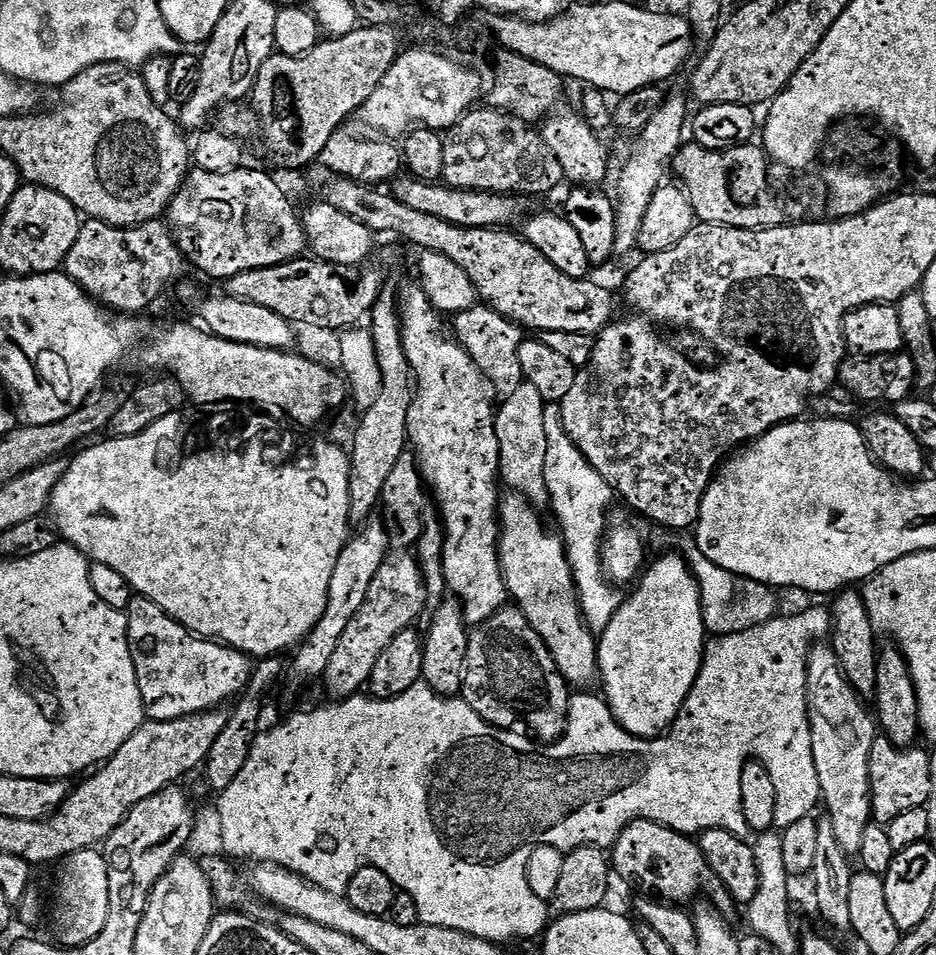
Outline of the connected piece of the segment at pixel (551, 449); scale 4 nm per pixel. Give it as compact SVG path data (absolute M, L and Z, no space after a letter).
M545 407L546 414L546 490L550 501L551 511L556 511L556 520L560 523L558 527L559 535L564 542L564 554L568 558L568 564L572 568L572 577L576 582L576 595L580 598L580 611L584 614L584 622L588 625L588 631L593 634L599 634L610 626L610 618L619 610L622 603L621 589L613 586L606 579L604 568L600 564L600 546L604 543L604 533L609 527L608 507L614 501L612 487L584 461L582 450L570 442L570 434L562 426L559 407Z

